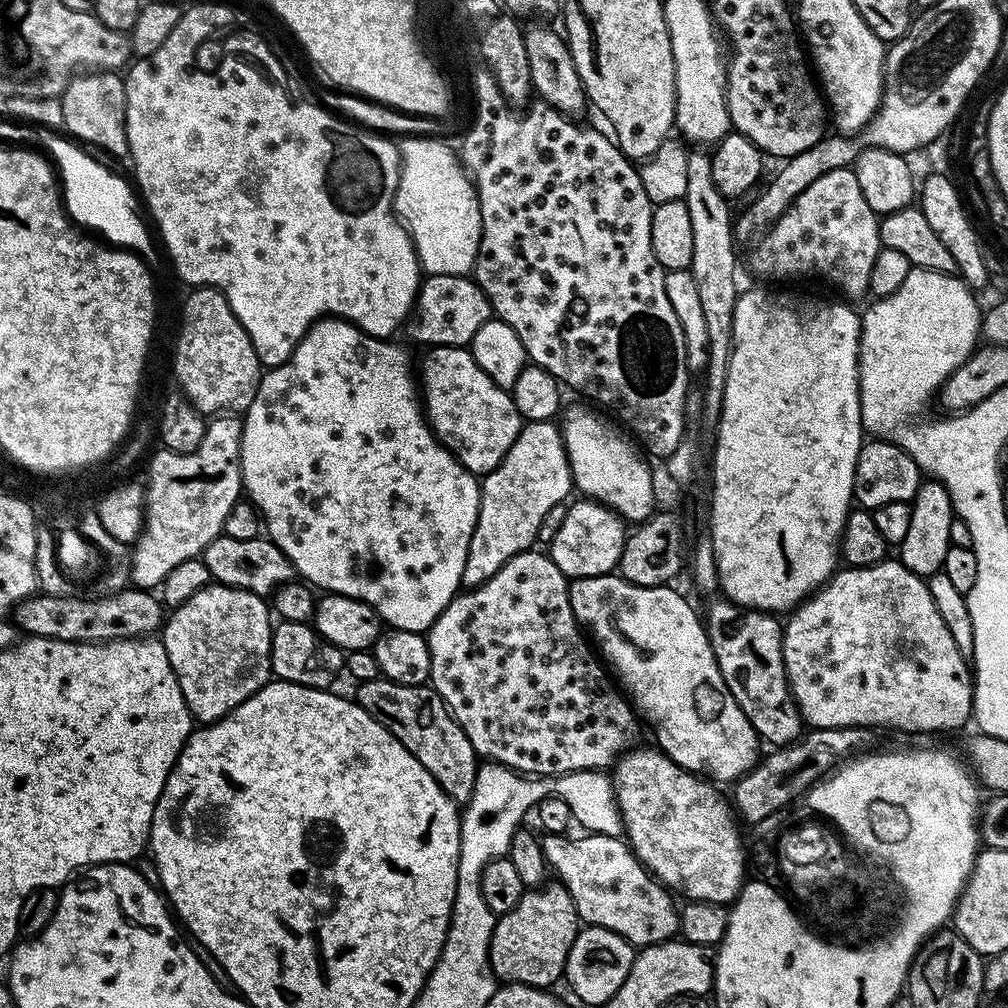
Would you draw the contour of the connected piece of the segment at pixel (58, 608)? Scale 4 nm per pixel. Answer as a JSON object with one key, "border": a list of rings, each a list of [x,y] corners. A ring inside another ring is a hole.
{"border":[[[126,586],[119,592],[96,594],[91,600],[88,596],[49,596],[37,594],[28,597],[18,608],[18,628],[28,636],[41,636],[58,642],[82,642],[83,644],[103,644],[106,640],[134,640],[156,634],[161,631],[166,619],[166,608],[159,599],[156,600],[151,591],[135,586]]]}

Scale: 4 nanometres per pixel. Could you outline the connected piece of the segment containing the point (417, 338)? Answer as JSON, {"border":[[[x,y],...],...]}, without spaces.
{"border":[[[428,274],[423,277],[416,302],[406,321],[406,332],[416,344],[428,344],[437,348],[463,348],[471,345],[472,339],[494,313],[486,294],[476,285],[471,275]]]}

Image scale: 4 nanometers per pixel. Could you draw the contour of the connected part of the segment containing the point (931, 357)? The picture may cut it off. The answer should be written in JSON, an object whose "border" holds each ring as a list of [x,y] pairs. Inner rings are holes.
{"border":[[[913,268],[910,274],[906,274],[906,282],[902,282],[902,286],[898,286],[898,290],[894,290],[894,294],[879,297],[875,301],[876,305],[862,316],[862,327],[860,329],[860,415],[862,424],[865,429],[872,431],[871,435],[876,438],[884,438],[888,433],[888,416],[884,413],[884,408],[908,408],[912,404],[912,391],[916,387],[916,396],[920,400],[924,400],[928,395],[935,393],[940,385],[944,383],[949,372],[953,372],[958,365],[967,360],[978,347],[978,341],[982,336],[982,308],[976,305],[977,293],[969,288],[959,275],[949,274],[947,272],[931,272],[925,268]],[[880,376],[900,376],[896,381],[883,380]]]}

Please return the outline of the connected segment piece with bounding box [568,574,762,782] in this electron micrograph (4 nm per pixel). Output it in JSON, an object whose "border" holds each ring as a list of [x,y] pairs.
{"border":[[[618,574],[577,576],[569,583],[568,593],[570,610],[574,610],[577,624],[587,629],[590,636],[592,631],[591,639],[599,655],[610,668],[612,663],[611,671],[618,677],[635,711],[645,725],[648,723],[656,731],[655,743],[661,752],[667,754],[680,768],[712,782],[735,782],[756,767],[762,756],[762,741],[746,714],[742,714],[742,706],[738,706],[734,694],[730,694],[718,670],[716,655],[708,641],[708,629],[701,613],[699,616],[692,609],[691,602],[682,593],[675,592],[672,586],[638,586],[623,580]]]}

